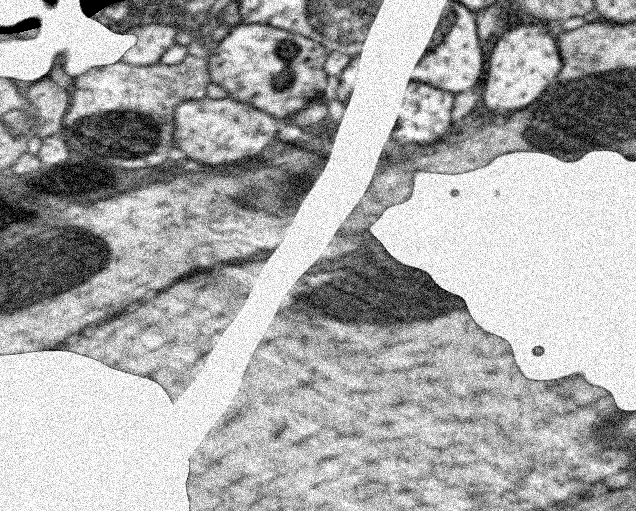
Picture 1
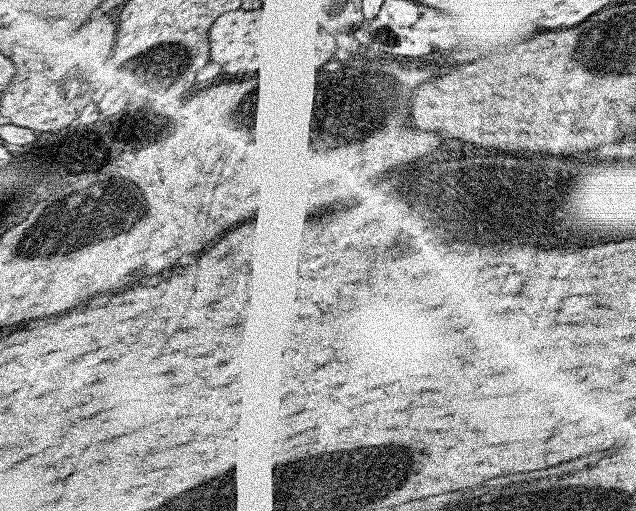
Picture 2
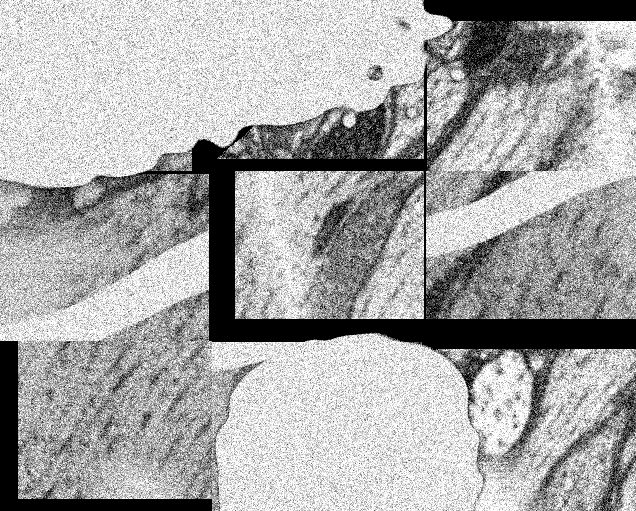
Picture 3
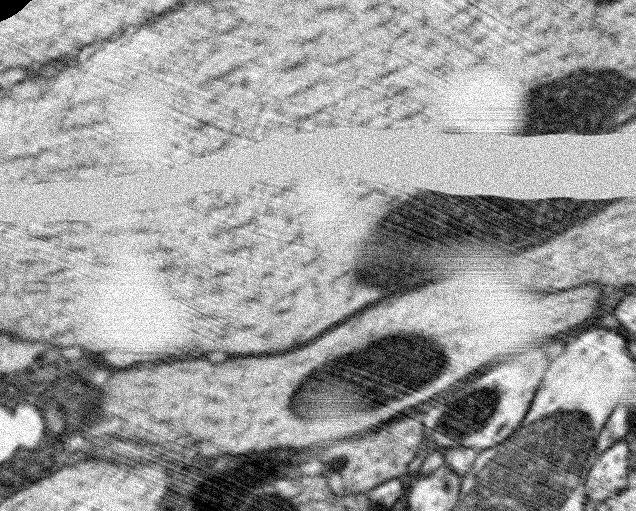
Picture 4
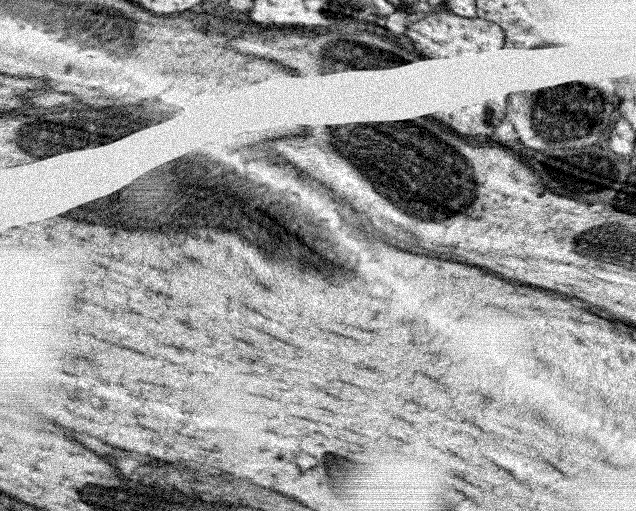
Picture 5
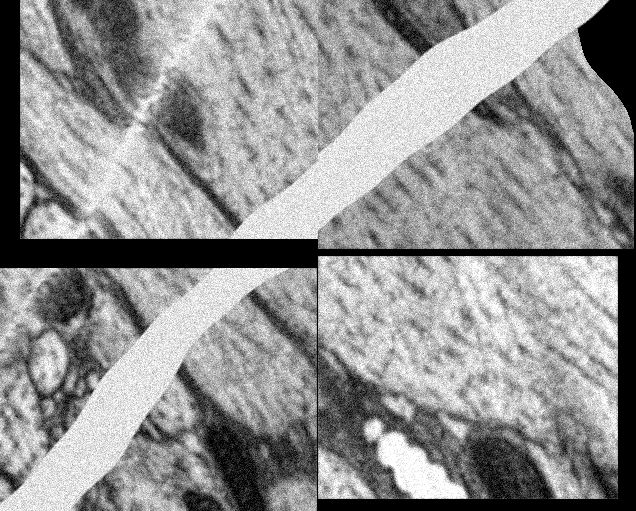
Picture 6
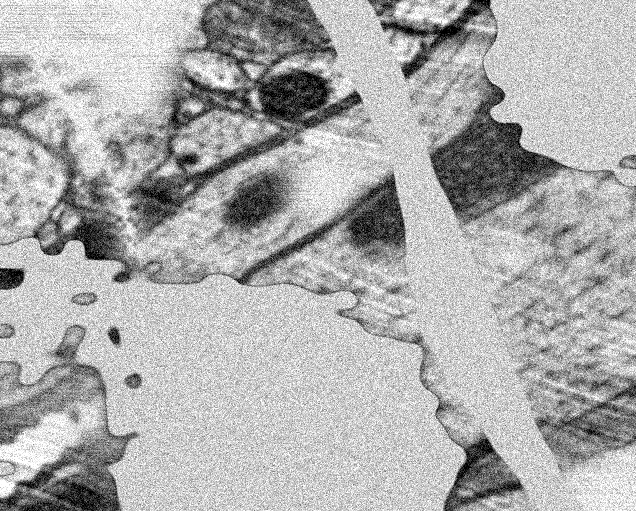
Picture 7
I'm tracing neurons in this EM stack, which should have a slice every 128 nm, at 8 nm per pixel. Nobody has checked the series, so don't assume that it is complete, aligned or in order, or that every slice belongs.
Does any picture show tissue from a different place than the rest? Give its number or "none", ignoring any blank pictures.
none

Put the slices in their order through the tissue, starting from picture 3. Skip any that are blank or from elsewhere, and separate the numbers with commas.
3, 6, 7, 4, 5, 2, 1

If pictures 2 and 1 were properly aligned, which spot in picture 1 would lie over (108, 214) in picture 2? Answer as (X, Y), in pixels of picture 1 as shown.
(70, 264)

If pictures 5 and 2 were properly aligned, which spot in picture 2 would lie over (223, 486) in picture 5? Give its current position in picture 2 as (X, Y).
(510, 486)

